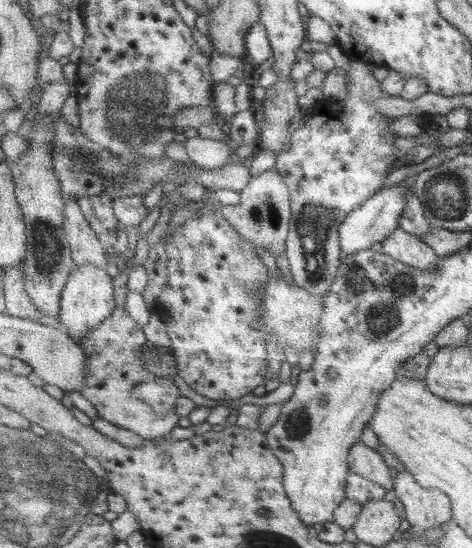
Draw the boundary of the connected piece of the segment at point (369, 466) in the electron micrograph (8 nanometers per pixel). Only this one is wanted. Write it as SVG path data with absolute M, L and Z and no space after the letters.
M361 441L357 446L351 448L349 455L352 472L366 476L377 482L385 492L394 489L395 480L391 478L388 463L384 457L377 452L377 449Z

